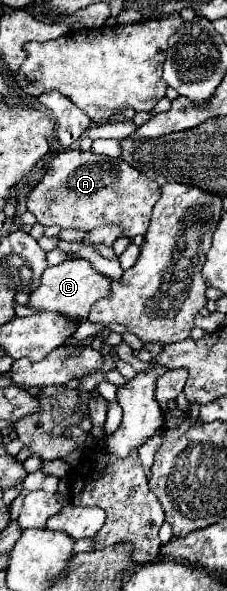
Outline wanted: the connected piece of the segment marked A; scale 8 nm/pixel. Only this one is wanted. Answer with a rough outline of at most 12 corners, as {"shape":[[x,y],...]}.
{"shape":[[66,149],[26,207],[44,227],[148,231],[158,183]]}

